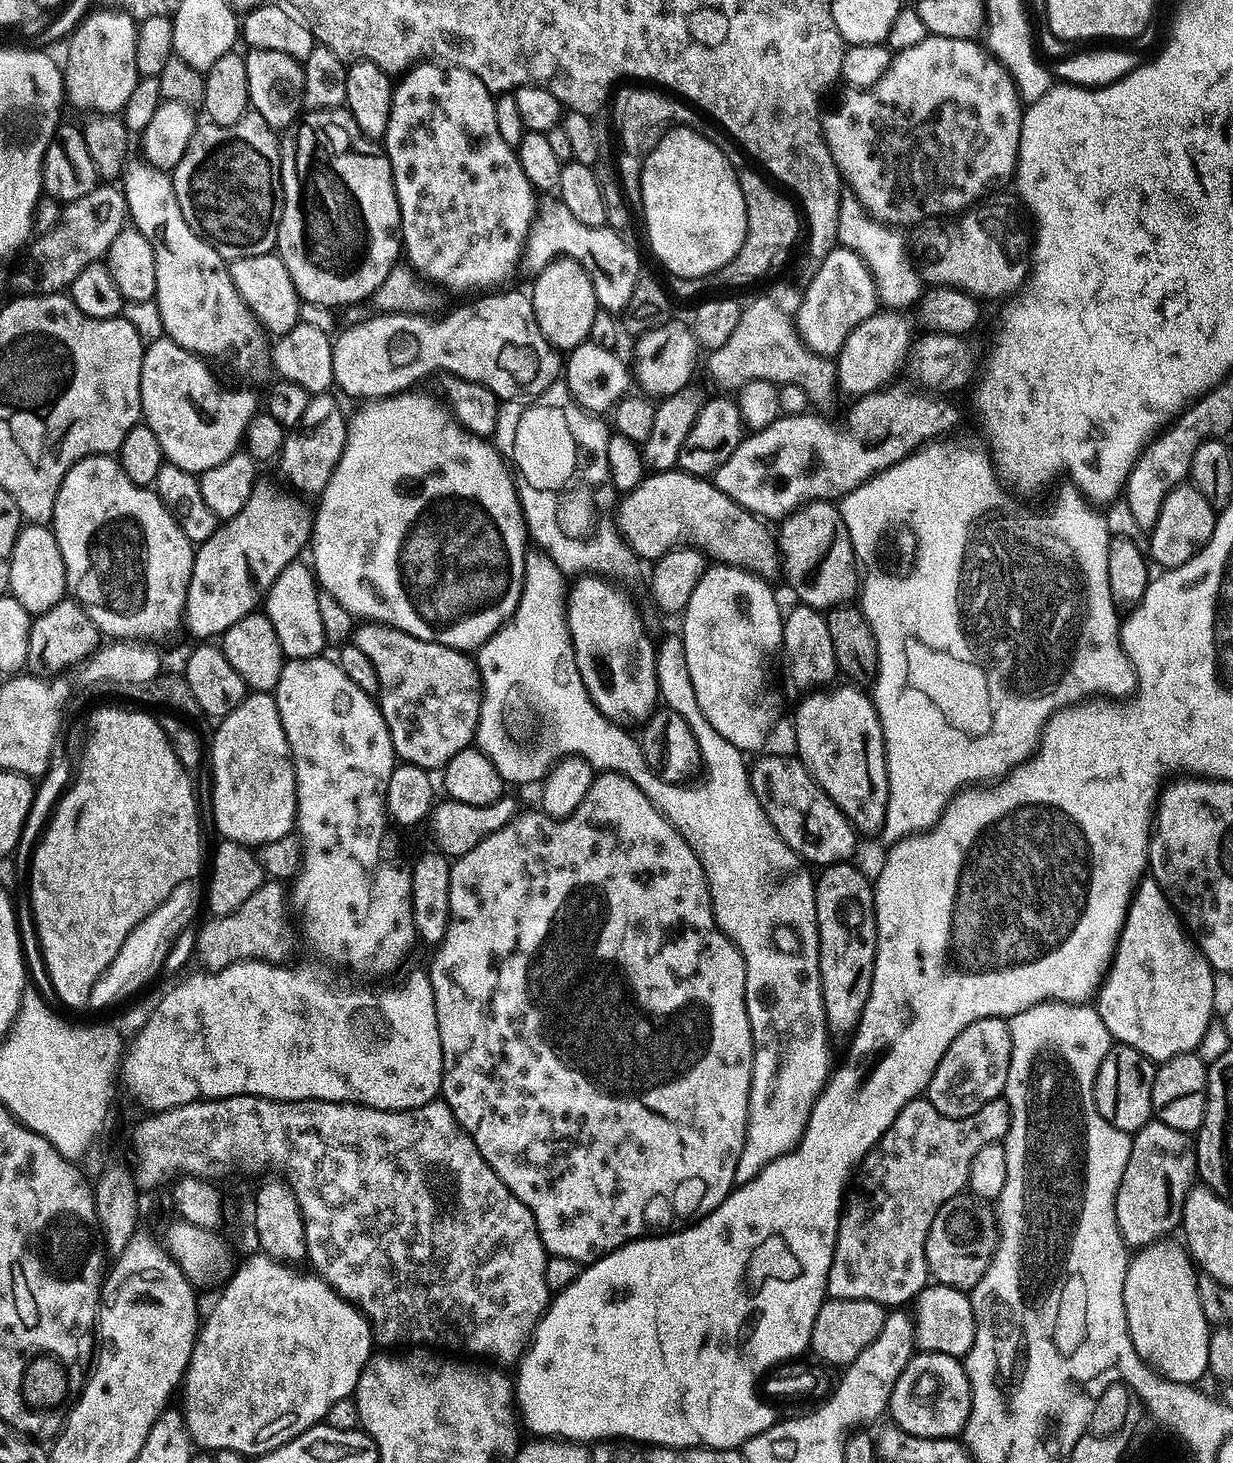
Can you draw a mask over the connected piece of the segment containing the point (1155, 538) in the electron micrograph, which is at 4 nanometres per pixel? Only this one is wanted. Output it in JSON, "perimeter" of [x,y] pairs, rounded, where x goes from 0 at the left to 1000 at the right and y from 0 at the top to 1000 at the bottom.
{"perimeter":[[[957,329],[951,332],[945,338],[938,358],[933,362],[934,367],[929,373],[929,377],[933,385],[944,386],[941,387],[949,389],[964,383],[971,375],[974,375],[981,368],[986,354],[983,342],[976,340],[966,329]]]}

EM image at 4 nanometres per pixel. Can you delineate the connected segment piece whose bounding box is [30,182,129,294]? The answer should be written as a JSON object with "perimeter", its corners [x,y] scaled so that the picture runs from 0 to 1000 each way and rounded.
{"perimeter":[[[82,125],[73,133],[62,137],[54,137],[49,141],[49,150],[44,157],[30,161],[25,165],[26,180],[29,183],[29,194],[33,200],[49,201],[63,187],[74,180],[84,178],[88,174],[89,165],[102,155],[104,141],[100,131],[90,125]]]}

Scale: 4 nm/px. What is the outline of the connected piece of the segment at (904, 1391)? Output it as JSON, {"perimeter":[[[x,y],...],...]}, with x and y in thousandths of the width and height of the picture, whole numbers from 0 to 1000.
{"perimeter":[[[744,923],[736,929],[736,933],[724,947],[719,964],[723,965],[729,976],[739,982],[775,982],[785,973],[788,965],[788,951],[781,932],[770,925]]]}

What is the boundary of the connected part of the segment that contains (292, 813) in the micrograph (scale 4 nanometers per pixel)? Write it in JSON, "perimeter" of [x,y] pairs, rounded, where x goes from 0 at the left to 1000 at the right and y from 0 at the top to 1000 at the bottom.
{"perimeter":[[[205,472],[204,474],[199,475],[198,478],[191,484],[187,485],[176,495],[178,496],[176,496],[175,501],[172,503],[172,511],[170,509],[170,522],[172,519],[172,560],[175,563],[176,567],[179,569],[178,571],[182,574],[190,574],[194,577],[202,578],[213,578],[234,571],[240,563],[240,524],[237,520],[237,513],[234,509],[234,505],[229,499],[223,475]]]}

